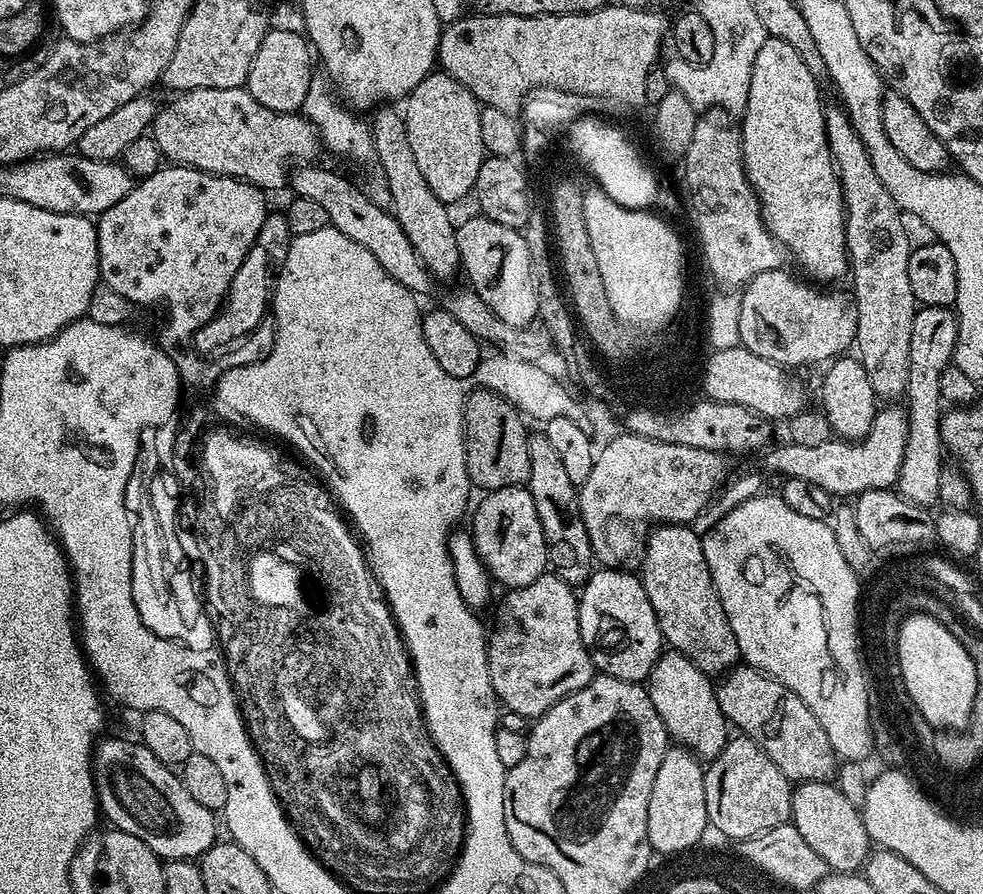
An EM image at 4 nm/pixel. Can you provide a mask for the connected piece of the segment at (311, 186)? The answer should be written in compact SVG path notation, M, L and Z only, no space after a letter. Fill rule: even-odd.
M308 162L291 169L290 188L292 184L293 193L321 204L326 210L329 225L346 234L346 238L358 242L358 246L366 246L366 250L370 250L370 254L378 258L382 270L386 270L390 278L394 278L414 294L430 291L432 280L434 281L433 273L420 261L410 238L406 238L406 230L402 230L391 211L385 205L375 204L359 183L351 184L346 177L339 176L328 168L319 168L318 165L316 162Z

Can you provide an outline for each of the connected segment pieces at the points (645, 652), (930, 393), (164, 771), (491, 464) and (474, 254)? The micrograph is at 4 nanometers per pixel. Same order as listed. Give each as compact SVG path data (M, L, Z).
M607 566L593 571L578 596L580 629L597 673L639 684L647 681L650 670L662 655L662 637L654 606L646 598L644 581L630 573Z
M917 307L913 329L910 333L910 374L906 383L906 411L908 414L908 433L906 450L902 458L900 472L896 475L895 491L905 500L921 506L933 499L939 490L939 476L942 467L940 452L940 421L942 419L942 401L938 381L942 379L942 370L953 363L952 355L958 342L958 322L951 307Z
M105 735L103 739L97 743L92 754L92 777L96 783L96 799L98 808L101 813L108 815L108 824L113 828L120 828L126 834L134 834L134 838L138 838L142 842L146 842L146 846L150 846L150 850L155 856L163 858L165 861L170 860L192 860L199 858L217 843L216 824L218 828L218 820L213 812L206 810L206 806L201 806L199 802L194 802L194 798L190 798L190 793L187 792L186 786L181 782L179 775L169 765L158 762L158 758L154 758L154 754L150 754L150 750L146 750L146 746L137 742L135 739L123 740L120 736Z
M473 387L464 398L464 453L469 481L480 490L493 492L499 488L514 488L528 483L530 454L529 429L524 429L525 417L513 401L491 392L489 388Z
M473 214L468 221L456 226L456 241L463 275L468 275L467 283L499 320L511 328L524 330L531 320L537 319L538 303L531 280L530 249L523 231L502 226L502 222L494 222L489 216Z

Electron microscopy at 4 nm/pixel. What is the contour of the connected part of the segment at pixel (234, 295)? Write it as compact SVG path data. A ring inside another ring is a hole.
M269 211L268 216L262 222L262 230L258 230L258 238L254 238L254 246L246 254L242 266L238 266L238 274L228 287L228 295L225 296L223 305L216 316L206 326L197 330L194 337L194 348L200 352L220 352L239 340L244 340L260 323L270 308L270 293L274 287L274 264L272 259L283 258L288 252L290 233L288 223L283 211Z

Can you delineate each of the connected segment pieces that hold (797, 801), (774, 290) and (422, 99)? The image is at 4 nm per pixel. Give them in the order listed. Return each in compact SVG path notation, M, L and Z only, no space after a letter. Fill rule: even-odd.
M805 780L797 783L792 789L792 819L791 824L796 827L798 834L806 838L810 850L826 862L826 866L832 872L855 872L863 869L864 861L867 860L870 851L868 831L864 825L864 817L861 809L851 804L848 798L842 795L842 790L836 788L835 783L827 780Z
M785 269L760 271L740 294L740 344L759 357L786 368L825 363L843 355L854 343L858 312L853 295L820 292L790 276Z
M443 70L429 72L403 101L406 138L410 138L410 150L414 150L418 170L422 170L426 186L430 186L446 205L463 201L475 189L478 170L486 155L482 142L481 107L469 88Z

